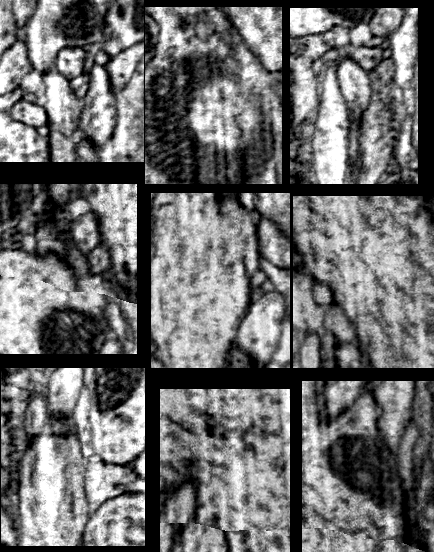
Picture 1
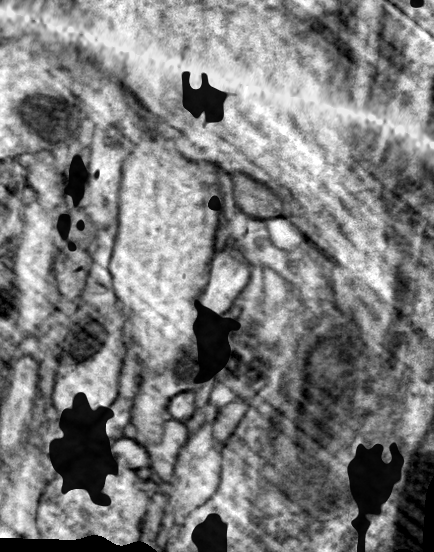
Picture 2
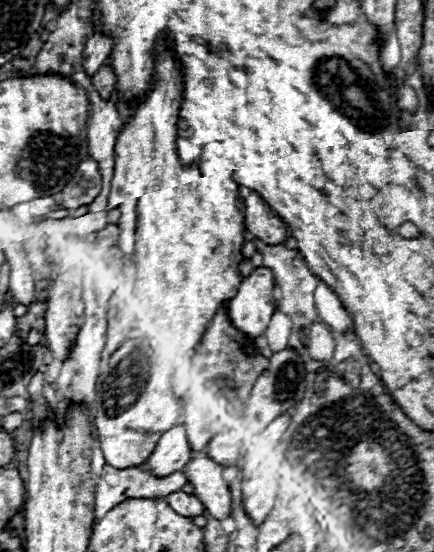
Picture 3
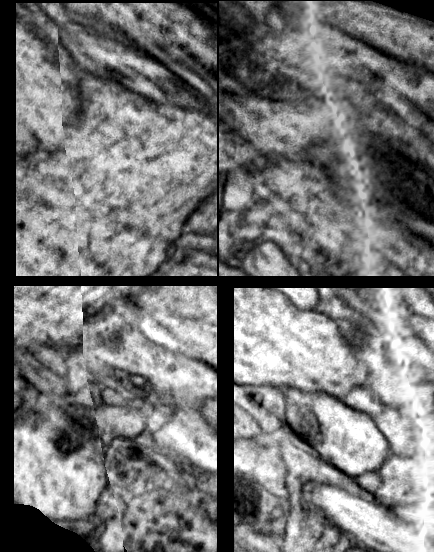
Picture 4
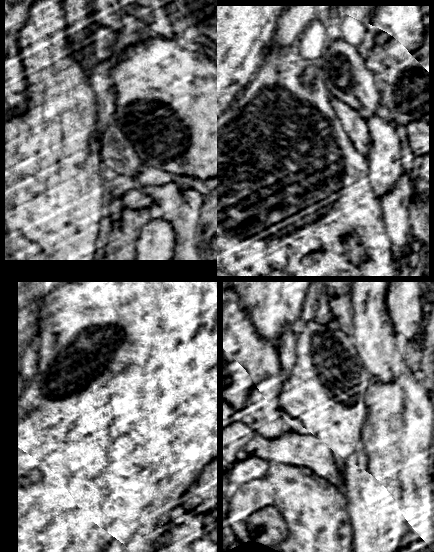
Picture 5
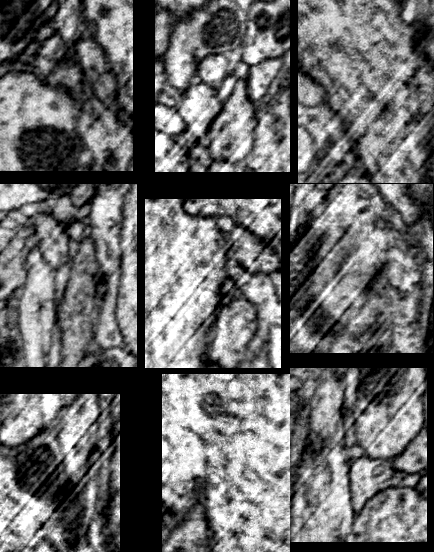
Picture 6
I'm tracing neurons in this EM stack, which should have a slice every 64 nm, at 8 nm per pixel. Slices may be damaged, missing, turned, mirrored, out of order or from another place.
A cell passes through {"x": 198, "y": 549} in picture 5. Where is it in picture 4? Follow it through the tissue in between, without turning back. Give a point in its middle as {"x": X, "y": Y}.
{"x": 267, "y": 263}

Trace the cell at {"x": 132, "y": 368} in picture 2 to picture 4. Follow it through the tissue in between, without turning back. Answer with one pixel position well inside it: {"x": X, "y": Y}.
{"x": 364, "y": 398}

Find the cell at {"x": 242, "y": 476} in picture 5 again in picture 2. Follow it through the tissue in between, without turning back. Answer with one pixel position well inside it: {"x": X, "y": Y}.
{"x": 129, "y": 453}

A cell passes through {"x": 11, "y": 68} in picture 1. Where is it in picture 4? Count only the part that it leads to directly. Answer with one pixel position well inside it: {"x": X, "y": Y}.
{"x": 397, "y": 428}

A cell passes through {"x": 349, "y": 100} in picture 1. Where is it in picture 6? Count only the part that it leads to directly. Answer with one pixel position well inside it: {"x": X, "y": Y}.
{"x": 54, "y": 242}

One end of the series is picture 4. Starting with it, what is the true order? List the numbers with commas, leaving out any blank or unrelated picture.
4, 2, 6, 1, 3, 5

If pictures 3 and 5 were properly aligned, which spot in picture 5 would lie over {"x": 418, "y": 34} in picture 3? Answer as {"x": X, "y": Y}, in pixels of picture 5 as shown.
{"x": 24, "y": 295}

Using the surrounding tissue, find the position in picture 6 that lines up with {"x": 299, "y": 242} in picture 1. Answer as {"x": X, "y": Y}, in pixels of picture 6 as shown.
{"x": 273, "y": 243}

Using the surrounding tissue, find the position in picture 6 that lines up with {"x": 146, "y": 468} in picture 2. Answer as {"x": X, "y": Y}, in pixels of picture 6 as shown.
{"x": 179, "y": 133}

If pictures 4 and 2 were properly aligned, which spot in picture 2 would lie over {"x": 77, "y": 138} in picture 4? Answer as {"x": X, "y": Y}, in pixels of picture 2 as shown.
{"x": 273, "y": 42}

